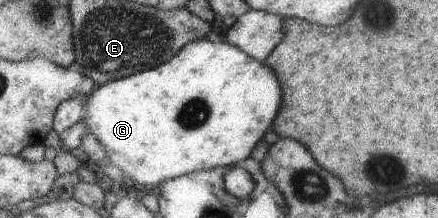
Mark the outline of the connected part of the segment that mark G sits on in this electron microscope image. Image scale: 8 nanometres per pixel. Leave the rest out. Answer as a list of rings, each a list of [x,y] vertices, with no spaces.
[[[203,38],[188,44],[180,53],[177,53],[168,63],[144,70],[141,73],[135,73],[131,77],[126,76],[125,79],[117,79],[103,86],[95,87],[89,95],[87,102],[86,115],[83,123],[89,127],[89,132],[99,141],[105,148],[105,153],[109,157],[112,165],[121,170],[122,174],[129,178],[139,189],[148,187],[157,187],[165,180],[171,180],[189,173],[199,172],[202,170],[211,170],[218,166],[233,167],[239,161],[247,160],[251,153],[254,153],[255,147],[259,141],[263,140],[263,135],[267,133],[267,129],[271,128],[279,109],[281,109],[281,85],[277,81],[277,75],[251,57],[250,54],[244,53],[241,49],[230,45],[229,43],[215,43],[209,39]]]

